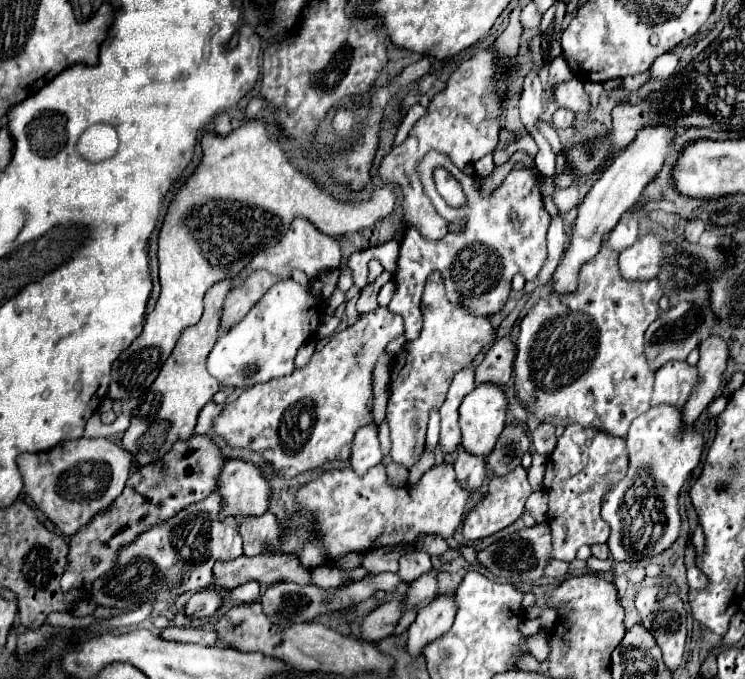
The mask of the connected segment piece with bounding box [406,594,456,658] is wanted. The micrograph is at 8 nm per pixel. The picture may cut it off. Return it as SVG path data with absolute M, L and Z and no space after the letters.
M452 594L438 596L434 598L432 604L420 610L418 618L408 628L408 644L406 644L408 654L412 658L418 658L430 642L448 632L454 622L454 614L456 614L456 602Z

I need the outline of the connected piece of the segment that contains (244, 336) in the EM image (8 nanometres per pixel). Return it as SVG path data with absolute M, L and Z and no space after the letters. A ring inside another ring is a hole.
M292 278L272 286L250 314L222 332L208 356L208 372L220 386L250 388L270 378L288 376L294 370L294 356L302 344L316 336L324 316L324 302L312 294L310 284L298 284ZM318 304L318 310L316 310Z

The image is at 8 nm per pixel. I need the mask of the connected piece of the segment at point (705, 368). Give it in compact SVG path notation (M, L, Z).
M710 336L700 346L700 360L698 360L698 384L694 386L688 402L682 408L686 426L692 426L698 416L706 410L706 406L716 398L720 388L722 372L726 370L728 362L728 346L722 338Z

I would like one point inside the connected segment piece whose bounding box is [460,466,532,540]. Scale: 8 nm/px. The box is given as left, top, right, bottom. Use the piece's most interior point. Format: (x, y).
(504, 503)

